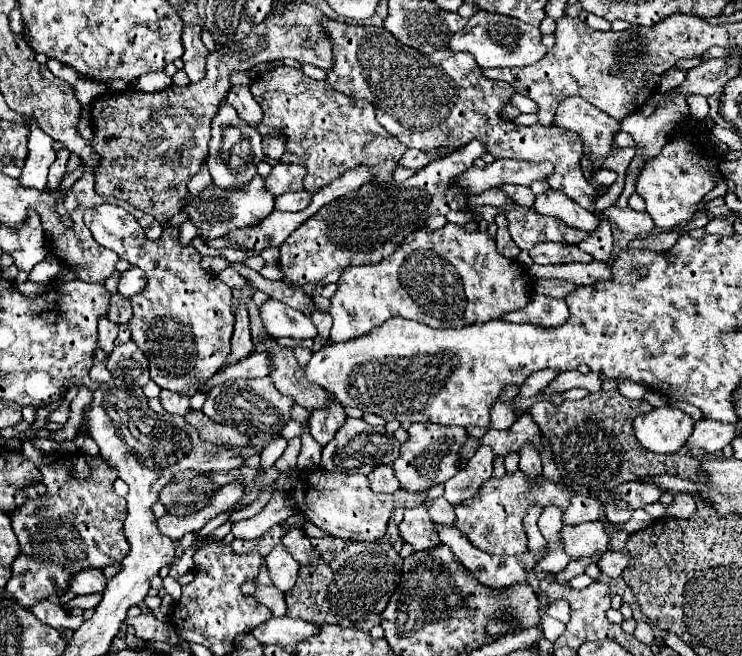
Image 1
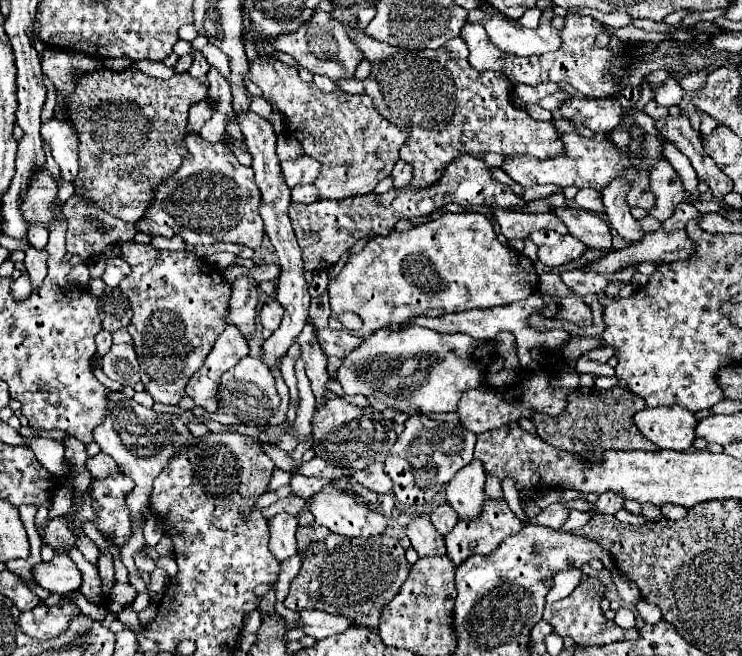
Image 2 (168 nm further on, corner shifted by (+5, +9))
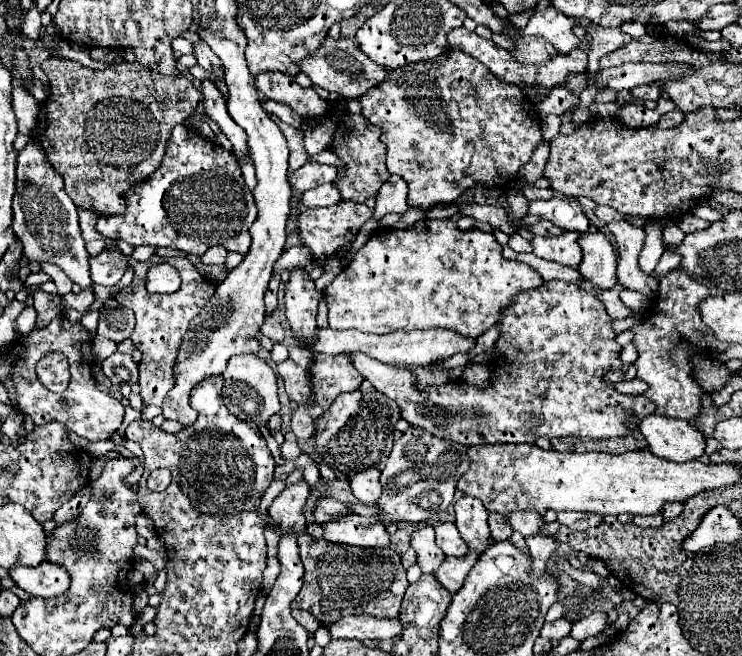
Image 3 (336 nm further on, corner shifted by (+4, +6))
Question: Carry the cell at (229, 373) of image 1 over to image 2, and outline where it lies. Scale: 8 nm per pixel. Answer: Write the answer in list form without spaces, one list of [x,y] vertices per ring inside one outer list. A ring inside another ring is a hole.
[[[251,112],[249,114],[241,114],[241,118],[237,120],[237,124],[241,126],[241,132],[245,134],[245,142],[249,146],[249,152],[253,156],[253,170],[255,170],[255,184],[261,190],[261,218],[265,222],[265,234],[269,236],[275,254],[277,254],[277,262],[281,268],[281,276],[277,280],[277,300],[279,304],[283,304],[285,308],[285,316],[281,326],[277,328],[277,332],[273,332],[261,346],[261,358],[265,362],[279,362],[281,356],[285,356],[285,352],[289,350],[289,346],[297,340],[299,332],[303,330],[303,326],[307,324],[307,310],[309,310],[309,292],[307,292],[307,280],[305,280],[305,270],[303,270],[303,260],[301,260],[301,248],[297,244],[293,226],[291,226],[291,218],[287,214],[287,208],[291,204],[291,192],[287,188],[287,184],[283,182],[281,176],[281,168],[279,168],[279,158],[275,154],[275,132],[269,120],[261,118],[259,114]]]

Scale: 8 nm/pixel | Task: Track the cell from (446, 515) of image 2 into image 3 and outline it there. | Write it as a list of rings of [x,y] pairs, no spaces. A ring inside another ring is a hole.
[[[440,523],[436,527],[436,543],[446,555],[452,555],[452,557],[464,557],[466,553],[470,553],[454,523]]]

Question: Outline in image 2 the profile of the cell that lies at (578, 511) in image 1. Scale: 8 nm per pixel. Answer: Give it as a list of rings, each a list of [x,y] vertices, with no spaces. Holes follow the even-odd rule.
[[[555,502],[549,504],[547,508],[543,508],[543,512],[533,518],[533,524],[541,524],[541,526],[549,526],[549,528],[561,528],[569,518],[569,504],[567,502]]]

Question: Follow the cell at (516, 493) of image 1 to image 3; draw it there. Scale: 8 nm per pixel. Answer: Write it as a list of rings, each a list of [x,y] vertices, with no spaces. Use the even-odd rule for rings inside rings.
[[[470,551],[466,557],[446,557],[446,561],[440,565],[440,569],[436,571],[436,579],[438,583],[448,591],[448,593],[458,593],[458,589],[462,587],[468,571],[472,569],[472,565],[478,561],[478,553]]]

